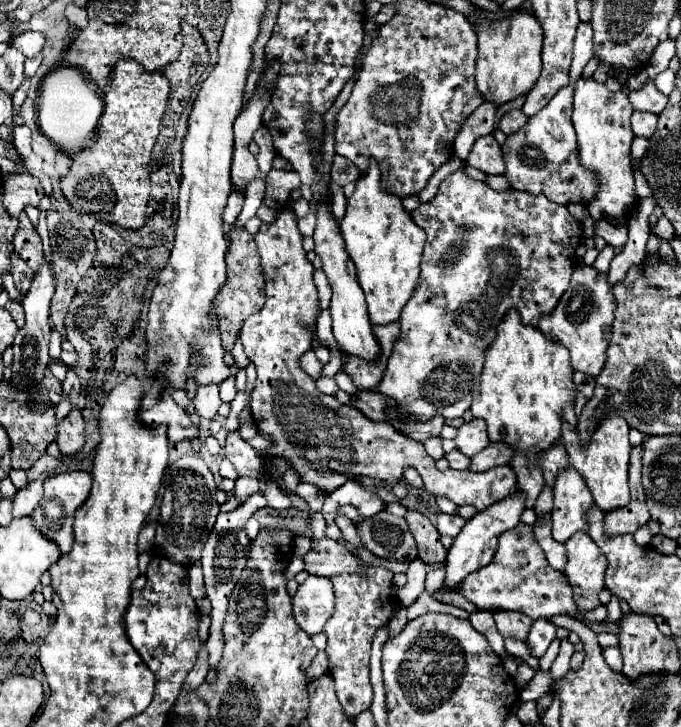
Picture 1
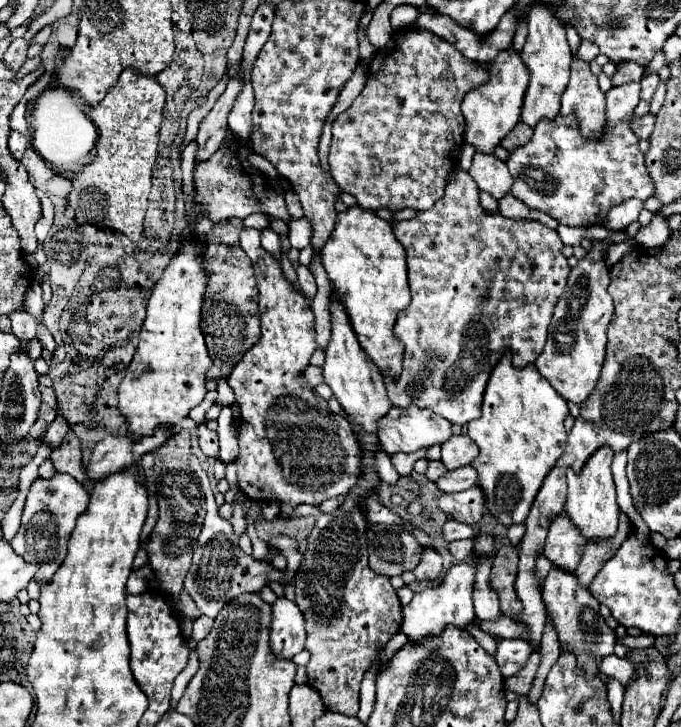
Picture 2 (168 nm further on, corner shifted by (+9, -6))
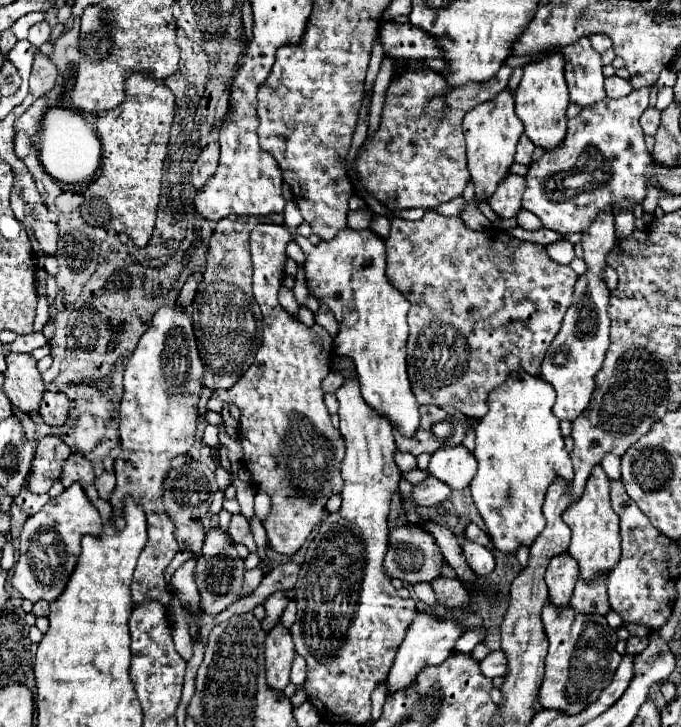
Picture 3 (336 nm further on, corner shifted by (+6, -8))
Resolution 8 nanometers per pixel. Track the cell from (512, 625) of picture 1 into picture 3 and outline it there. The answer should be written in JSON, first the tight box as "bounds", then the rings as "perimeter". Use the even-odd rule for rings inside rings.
{"bounds":[462,541,494,577],"perimeter":[[[466,541],[462,545],[462,551],[464,551],[464,557],[470,565],[470,569],[480,575],[480,577],[488,577],[492,571],[494,571],[494,555],[490,549],[478,545],[478,543],[470,543]]]}

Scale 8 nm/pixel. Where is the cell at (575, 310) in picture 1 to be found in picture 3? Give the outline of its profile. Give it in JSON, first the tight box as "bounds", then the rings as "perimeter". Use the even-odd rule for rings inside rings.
{"bounds":[542,215,616,421],"perimeter":[[[602,215],[598,223],[592,223],[586,233],[582,233],[582,247],[584,247],[584,261],[588,265],[588,271],[578,277],[572,307],[566,311],[562,327],[558,335],[554,337],[548,355],[542,361],[542,379],[548,381],[556,389],[556,403],[554,403],[554,415],[558,419],[574,421],[590,403],[592,391],[594,391],[594,375],[602,367],[604,353],[610,343],[610,317],[608,317],[608,305],[610,305],[610,289],[604,281],[604,269],[606,269],[606,257],[616,245],[614,237],[614,215]]]}

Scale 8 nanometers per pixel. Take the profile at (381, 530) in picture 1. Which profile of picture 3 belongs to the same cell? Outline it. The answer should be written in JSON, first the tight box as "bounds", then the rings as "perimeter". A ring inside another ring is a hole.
{"bounds":[384,525,442,583],"perimeter":[[[414,525],[396,527],[388,535],[388,553],[384,557],[384,571],[388,577],[402,579],[404,583],[418,583],[418,581],[430,581],[440,575],[442,565],[442,553],[436,545],[436,541],[422,529]]]}

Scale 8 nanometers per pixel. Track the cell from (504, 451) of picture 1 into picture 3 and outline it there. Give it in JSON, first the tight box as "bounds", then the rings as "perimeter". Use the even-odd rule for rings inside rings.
{"bounds":[412,477,452,505],"perimeter":[[[428,477],[412,491],[412,499],[418,505],[440,505],[442,501],[450,499],[450,495],[452,495],[452,487],[448,487],[446,483],[438,483],[436,477]]]}

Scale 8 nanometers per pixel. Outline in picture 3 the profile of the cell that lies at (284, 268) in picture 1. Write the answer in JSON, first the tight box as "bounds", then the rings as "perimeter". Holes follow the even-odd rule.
{"bounds":[228,223,346,555],"perimeter":[[[258,223],[250,233],[254,297],[264,315],[264,341],[248,371],[228,389],[230,403],[242,411],[240,443],[244,447],[244,467],[250,471],[256,491],[272,499],[272,511],[264,521],[268,543],[286,555],[296,553],[304,545],[314,525],[322,519],[326,501],[342,491],[340,469],[346,455],[344,439],[330,421],[324,391],[320,389],[334,351],[332,337],[318,323],[312,327],[300,323],[278,301],[286,245],[292,239],[294,231],[270,223]]]}

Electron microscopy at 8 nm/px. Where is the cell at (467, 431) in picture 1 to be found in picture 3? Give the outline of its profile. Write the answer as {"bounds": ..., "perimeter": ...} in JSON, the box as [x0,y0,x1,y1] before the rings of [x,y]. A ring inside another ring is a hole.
{"bounds":[428,445,478,491],"perimeter":[[[456,445],[456,447],[438,449],[432,455],[428,467],[430,467],[430,475],[434,475],[436,479],[448,483],[452,489],[458,491],[468,487],[478,463],[472,451],[468,451],[464,445]]]}

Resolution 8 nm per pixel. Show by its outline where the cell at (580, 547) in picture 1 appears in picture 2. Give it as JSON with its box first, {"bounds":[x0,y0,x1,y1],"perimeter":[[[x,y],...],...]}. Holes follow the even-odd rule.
{"bounds":[543,567,615,677],"perimeter":[[[551,567],[543,583],[543,605],[557,631],[561,649],[577,657],[577,665],[587,673],[587,677],[597,677],[599,661],[603,661],[603,657],[607,655],[613,655],[615,647],[615,633],[607,627],[605,619],[601,617],[599,601],[595,601],[595,597],[577,583],[573,573],[565,573],[557,567]]]}

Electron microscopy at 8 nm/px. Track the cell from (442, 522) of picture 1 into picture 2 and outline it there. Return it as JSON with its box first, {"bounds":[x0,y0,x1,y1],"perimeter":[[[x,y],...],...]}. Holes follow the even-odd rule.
{"bounds":[443,519,477,541],"perimeter":[[[449,519],[445,525],[443,525],[443,537],[445,541],[457,541],[457,539],[473,539],[477,533],[471,525],[463,525],[455,519]]]}

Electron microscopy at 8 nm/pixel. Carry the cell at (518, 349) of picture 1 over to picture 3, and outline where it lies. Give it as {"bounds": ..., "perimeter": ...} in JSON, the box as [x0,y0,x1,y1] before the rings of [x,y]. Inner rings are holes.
{"bounds":[470,373,574,553],"perimeter":[[[520,373],[518,377],[508,377],[504,385],[494,389],[488,397],[488,415],[476,423],[476,459],[478,471],[470,481],[474,503],[488,527],[492,543],[504,553],[514,553],[518,545],[530,545],[544,529],[546,521],[542,515],[542,501],[548,485],[554,477],[560,476],[567,483],[574,476],[570,453],[566,451],[564,437],[560,433],[560,419],[554,415],[554,387],[540,377]]]}

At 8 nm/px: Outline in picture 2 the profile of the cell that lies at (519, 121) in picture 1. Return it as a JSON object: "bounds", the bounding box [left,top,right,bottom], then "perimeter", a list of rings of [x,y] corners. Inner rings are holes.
{"bounds":[503,121,531,151],"perimeter":[[[519,121],[517,125],[515,125],[515,129],[503,139],[503,147],[507,149],[507,151],[515,151],[519,145],[523,145],[523,143],[527,143],[527,141],[531,141],[531,127],[529,125],[525,125],[523,121]]]}

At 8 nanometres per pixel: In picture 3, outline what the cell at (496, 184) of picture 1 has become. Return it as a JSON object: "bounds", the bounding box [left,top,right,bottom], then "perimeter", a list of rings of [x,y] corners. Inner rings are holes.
{"bounds":[516,209,544,231],"perimeter":[[[522,209],[522,211],[516,215],[516,221],[518,221],[518,225],[520,225],[522,229],[526,229],[526,231],[538,231],[538,229],[544,227],[542,221],[540,221],[540,217],[534,215],[534,213],[530,213],[530,211],[526,211],[526,209]]]}

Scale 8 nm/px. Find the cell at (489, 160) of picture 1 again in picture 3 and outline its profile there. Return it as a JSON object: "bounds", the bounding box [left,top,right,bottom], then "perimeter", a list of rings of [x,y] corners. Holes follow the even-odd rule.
{"bounds":[488,173,526,217],"perimeter":[[[506,173],[502,183],[498,183],[496,191],[488,197],[488,205],[494,209],[496,215],[502,217],[516,217],[516,213],[522,209],[522,193],[524,193],[526,181],[522,175]]]}

